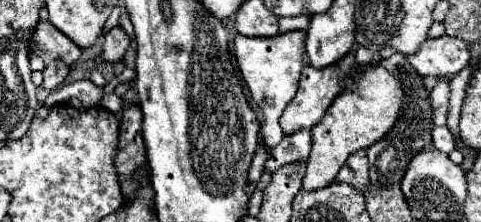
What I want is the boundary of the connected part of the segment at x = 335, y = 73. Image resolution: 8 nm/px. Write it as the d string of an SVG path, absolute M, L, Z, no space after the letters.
M354 50L348 52L342 60L334 62L332 66L326 66L326 68L314 68L310 64L304 66L302 70L302 76L300 76L300 84L298 84L298 92L296 96L290 100L290 104L286 106L284 114L280 116L280 126L284 130L286 136L298 132L298 130L310 130L314 128L322 118L324 118L324 112L326 108L332 104L332 100L336 98L336 94L342 90L342 82L344 82L344 76L354 68Z

